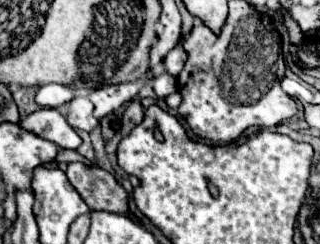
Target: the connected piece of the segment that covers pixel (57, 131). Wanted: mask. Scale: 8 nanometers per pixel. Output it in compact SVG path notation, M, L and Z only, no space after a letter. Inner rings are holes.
M42 107L42 109L22 117L18 125L24 131L30 131L42 139L48 139L64 149L78 149L82 143L82 139L76 135L76 131L68 125L68 121L60 115L58 109Z

